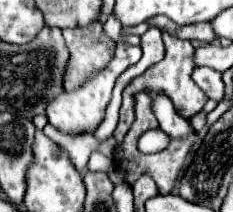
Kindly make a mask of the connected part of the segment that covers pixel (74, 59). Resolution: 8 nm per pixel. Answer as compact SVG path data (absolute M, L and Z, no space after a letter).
M90 22L90 26L66 28L62 32L70 50L64 88L72 92L82 86L86 78L104 70L110 64L110 60L114 58L116 44L104 34L98 22Z

